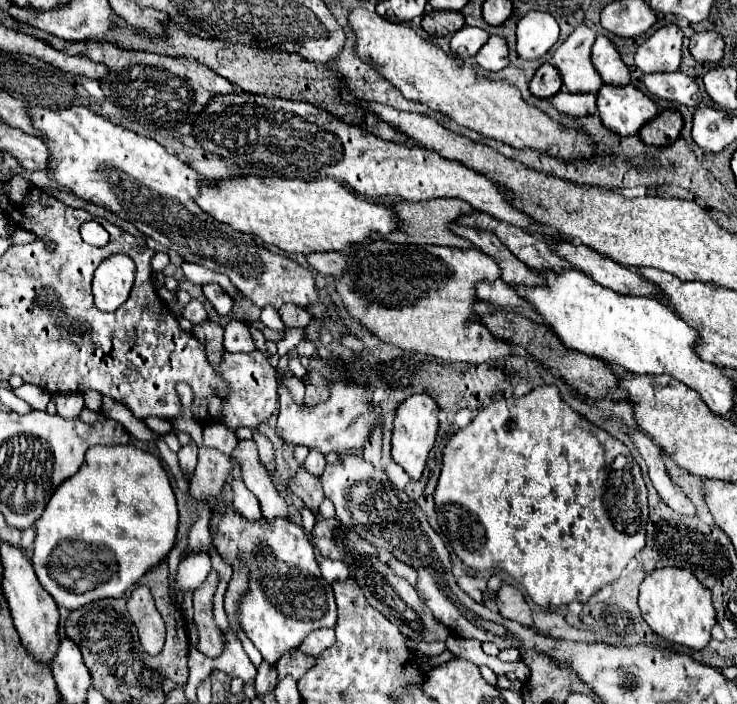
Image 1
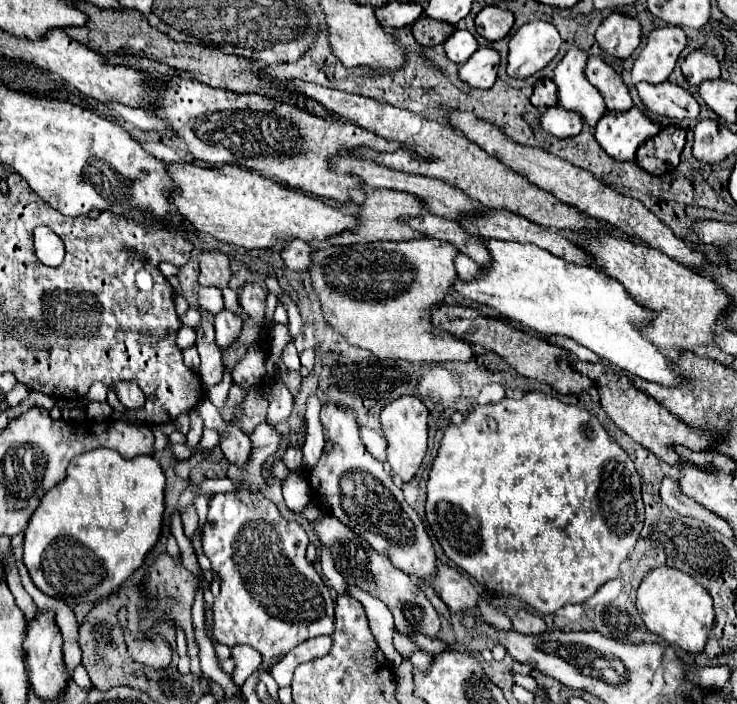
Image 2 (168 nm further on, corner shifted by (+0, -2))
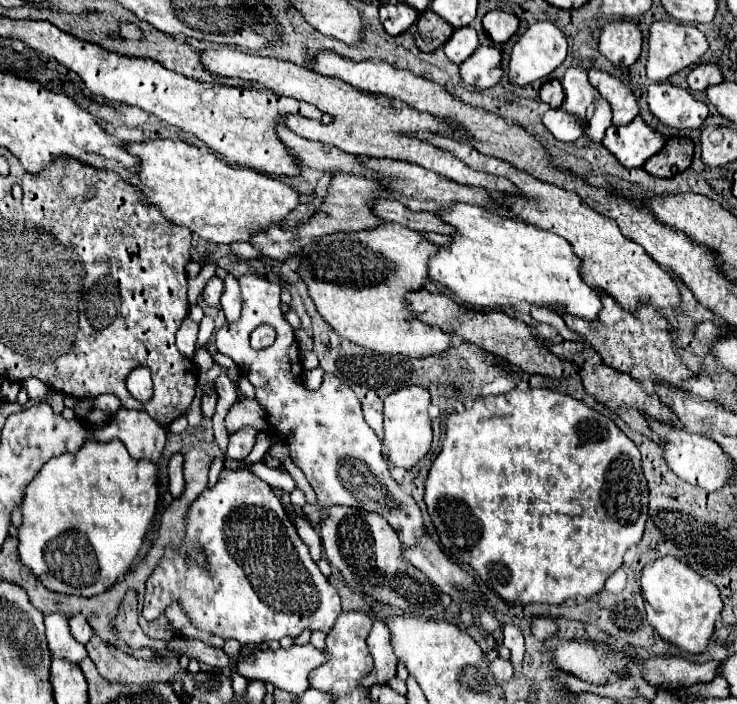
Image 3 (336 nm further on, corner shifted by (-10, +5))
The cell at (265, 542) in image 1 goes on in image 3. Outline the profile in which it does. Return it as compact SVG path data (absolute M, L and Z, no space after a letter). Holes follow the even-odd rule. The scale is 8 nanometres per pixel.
M224 467L218 483L212 489L204 489L190 505L186 531L184 547L176 553L166 549L162 561L146 581L146 599L142 611L146 621L160 617L160 613L164 613L170 603L182 601L184 611L198 629L210 631L222 639L232 637L240 641L240 645L278 641L286 635L298 637L306 629L328 633L334 627L336 617L342 613L336 587L320 573L318 565L312 561L308 545L298 537L294 523L284 511L280 499L274 495L272 487L258 479L252 471L232 471ZM192 547L204 547L210 563L210 573L186 563Z

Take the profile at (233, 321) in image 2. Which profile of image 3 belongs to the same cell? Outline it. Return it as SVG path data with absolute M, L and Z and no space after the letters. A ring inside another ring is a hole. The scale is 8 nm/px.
M228 275L224 279L224 293L222 293L222 301L220 301L224 313L226 313L226 321L236 321L240 319L240 287L238 287L238 281Z

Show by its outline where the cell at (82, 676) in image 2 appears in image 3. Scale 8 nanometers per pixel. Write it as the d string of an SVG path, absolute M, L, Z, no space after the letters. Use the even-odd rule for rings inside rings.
M62 613L44 615L44 625L46 625L48 647L54 655L64 659L74 659L76 663L82 663L88 657L86 647L70 635L68 619Z

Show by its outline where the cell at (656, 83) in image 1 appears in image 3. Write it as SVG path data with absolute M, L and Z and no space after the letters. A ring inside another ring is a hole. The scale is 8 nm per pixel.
M668 81L648 85L648 107L664 125L674 129L698 129L708 115L706 103L694 99L686 89Z

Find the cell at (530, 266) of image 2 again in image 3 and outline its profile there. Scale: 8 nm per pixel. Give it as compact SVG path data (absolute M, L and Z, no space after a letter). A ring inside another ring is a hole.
M456 203L452 209L440 211L440 217L456 227L458 233L452 235L450 245L440 247L430 259L430 279L452 289L462 303L480 309L528 303L548 307L558 315L596 321L602 309L600 293L584 283L580 273L582 261L564 237L518 219L494 215L476 205Z

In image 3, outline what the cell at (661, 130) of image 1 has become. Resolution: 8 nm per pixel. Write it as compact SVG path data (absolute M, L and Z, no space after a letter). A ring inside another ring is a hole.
M672 137L660 153L644 163L644 169L654 177L674 177L692 163L694 143L688 137Z

